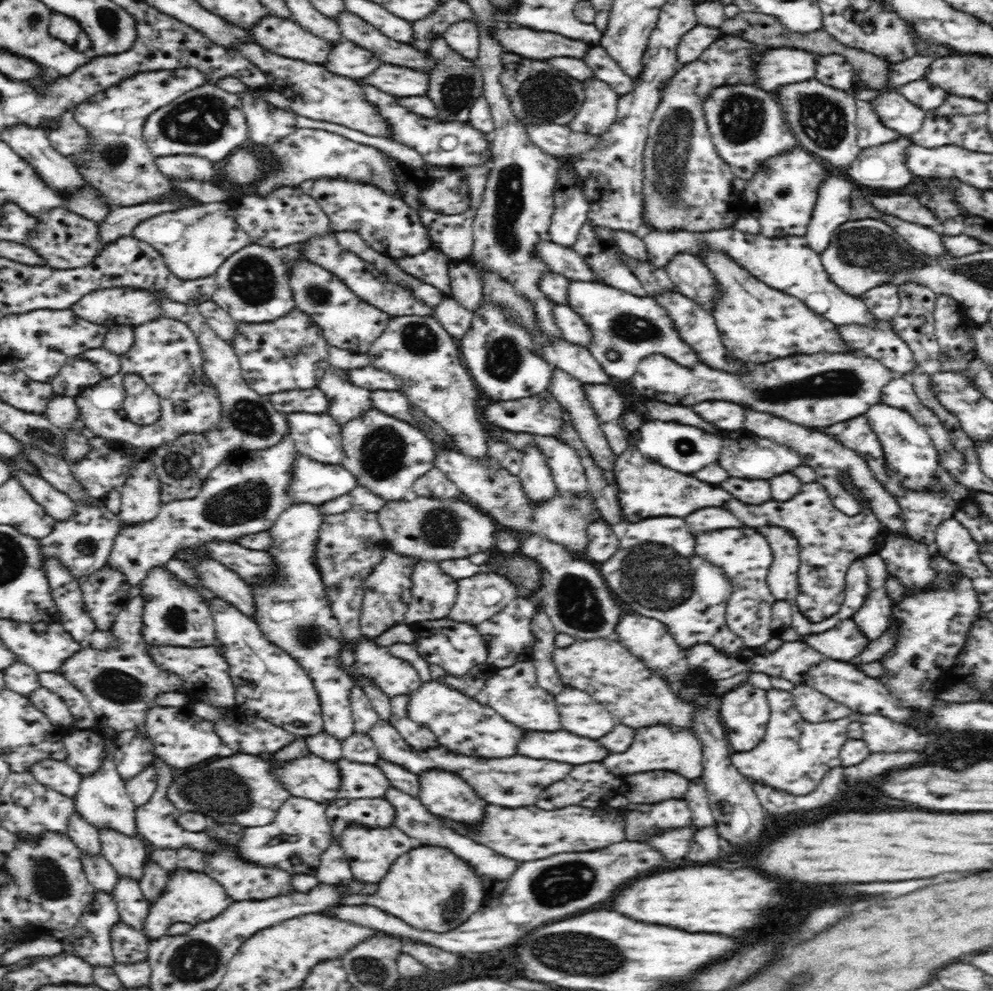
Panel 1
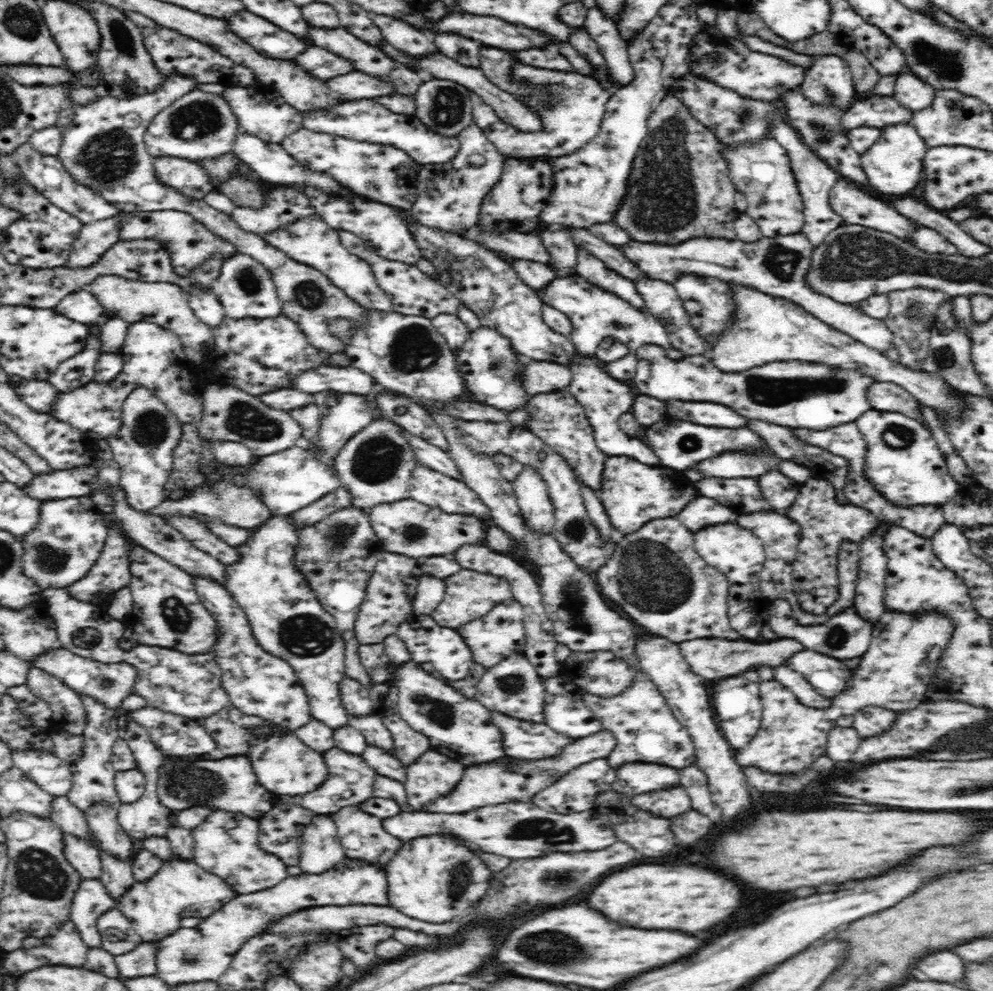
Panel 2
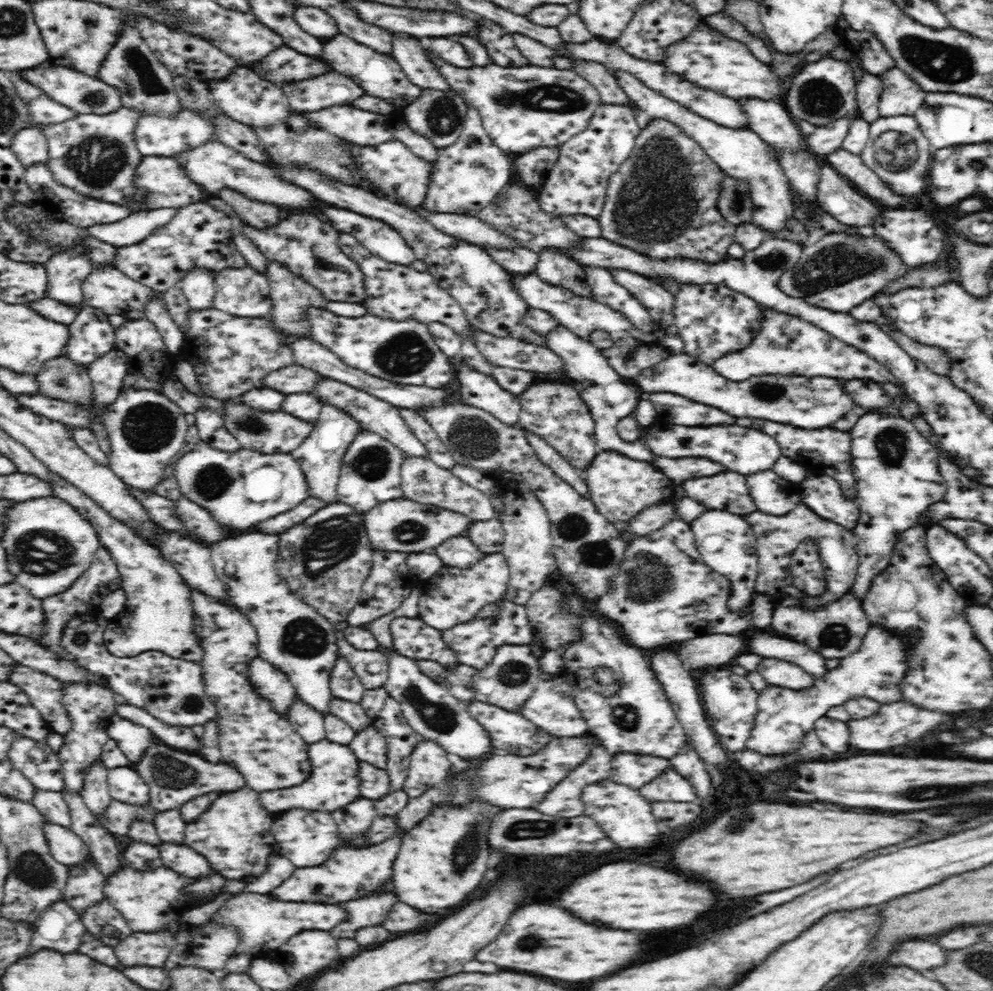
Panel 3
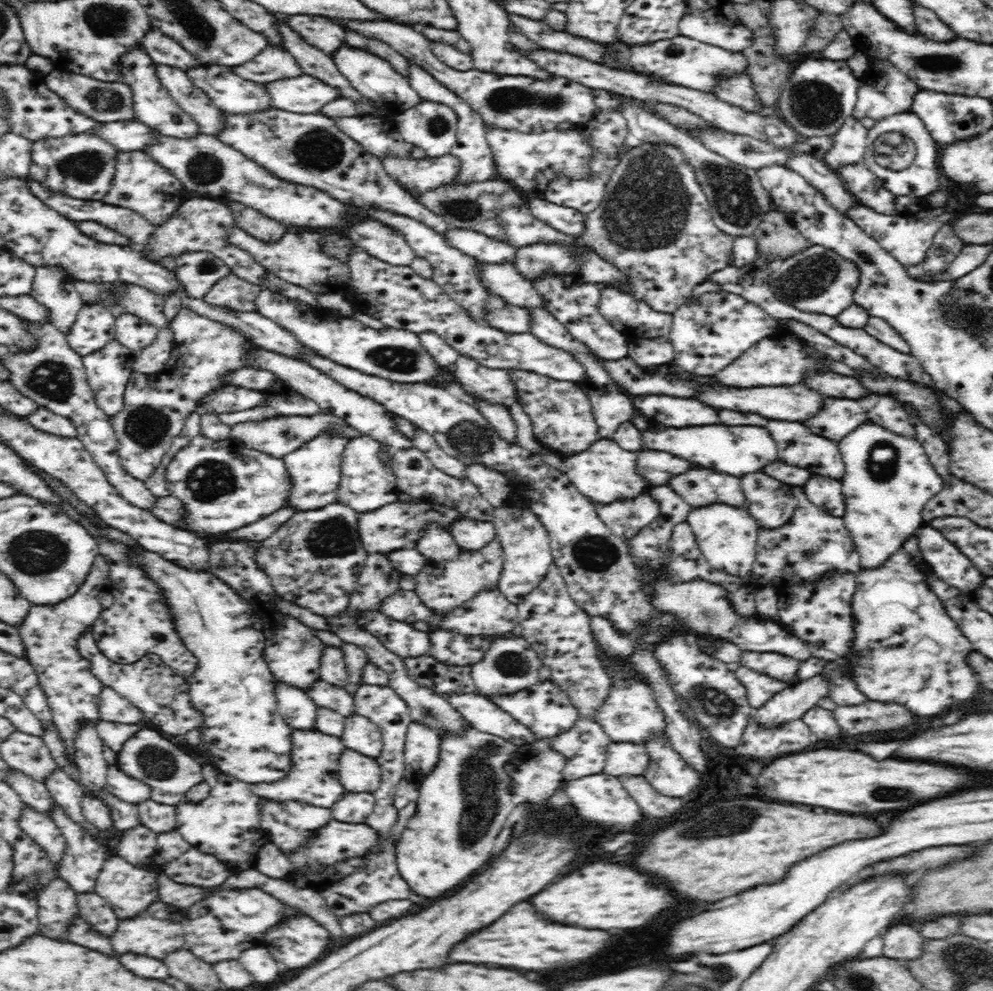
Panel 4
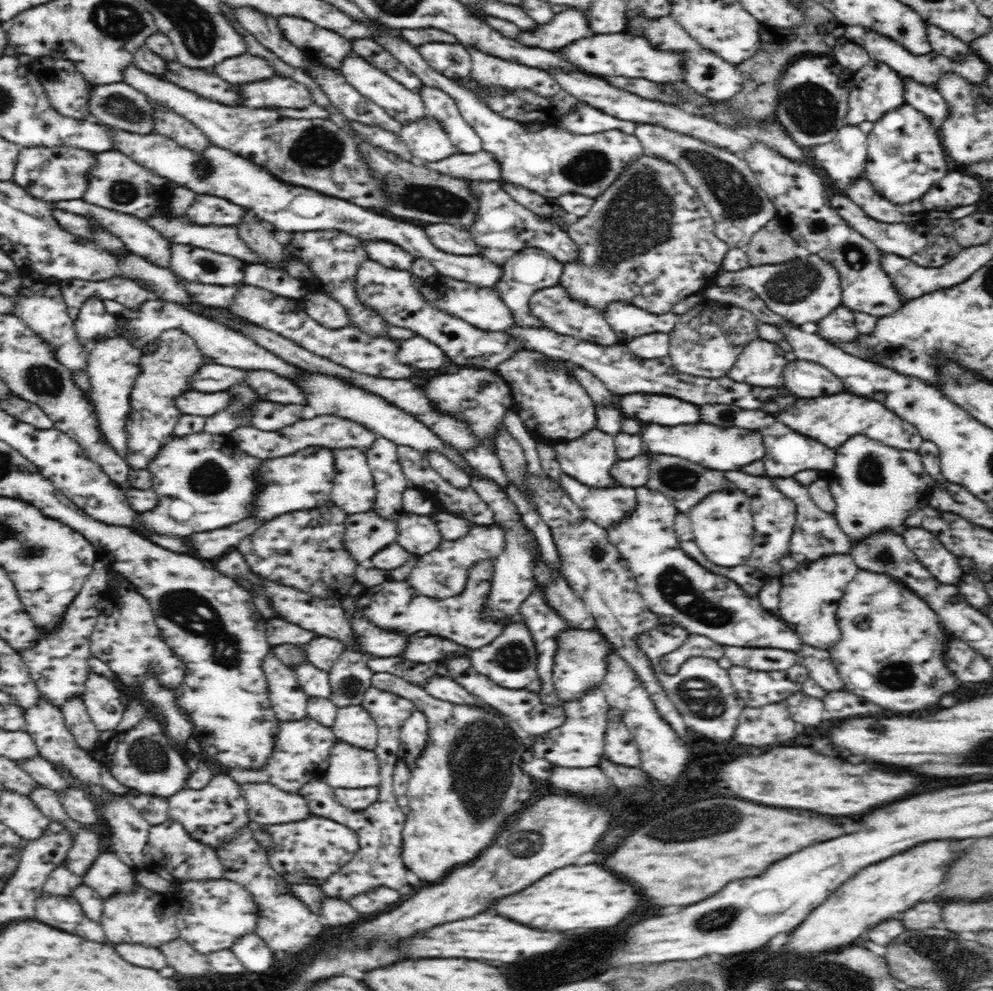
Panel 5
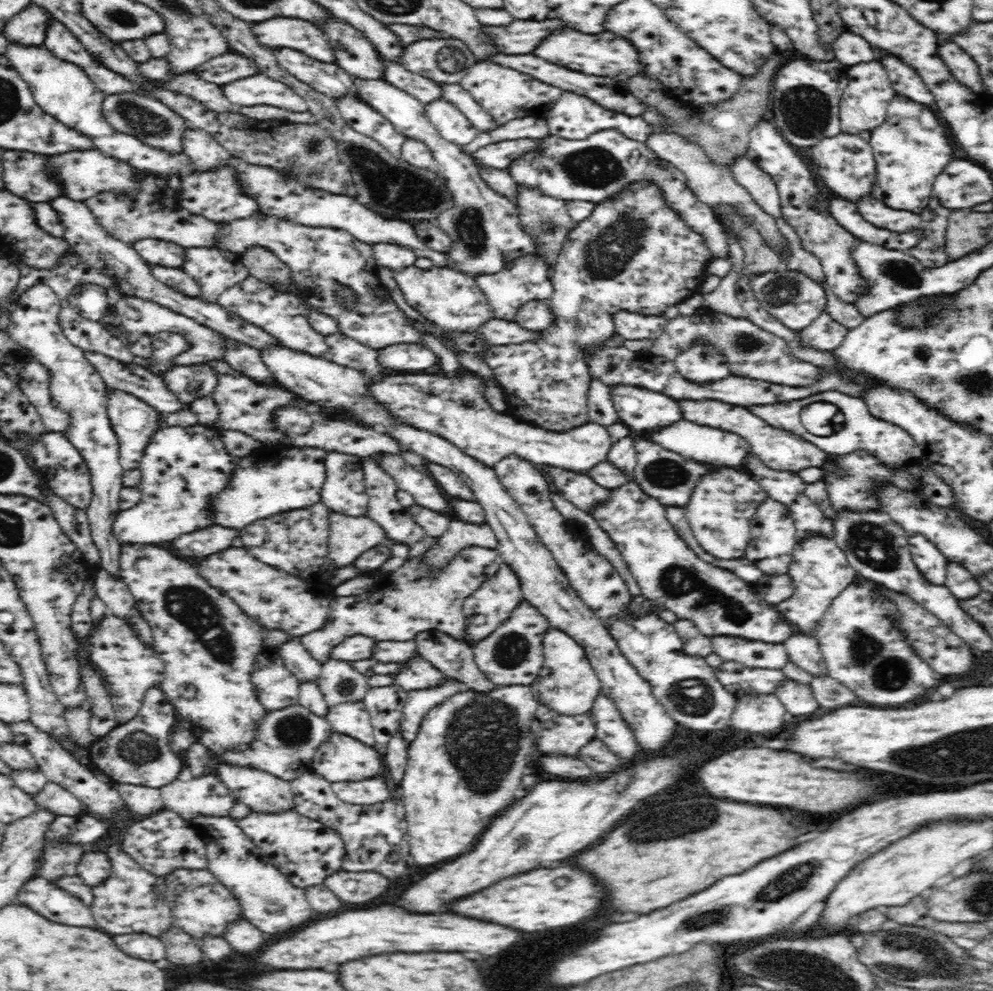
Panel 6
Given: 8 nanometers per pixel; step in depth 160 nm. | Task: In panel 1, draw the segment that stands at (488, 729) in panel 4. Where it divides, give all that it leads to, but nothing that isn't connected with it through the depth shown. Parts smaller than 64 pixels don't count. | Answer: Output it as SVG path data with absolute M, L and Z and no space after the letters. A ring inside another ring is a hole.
M566 730L560 732L526 732L518 742L516 754L530 756L536 760L558 760L566 764L598 762L608 756L596 740L574 736Z

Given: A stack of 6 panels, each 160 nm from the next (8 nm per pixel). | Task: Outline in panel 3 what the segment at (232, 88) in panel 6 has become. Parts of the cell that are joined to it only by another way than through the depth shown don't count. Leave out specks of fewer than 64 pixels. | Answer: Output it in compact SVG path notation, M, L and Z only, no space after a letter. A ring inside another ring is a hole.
M330 71L312 80L284 83L280 86L294 113L310 113L337 105L351 105L353 100L364 95L360 85L349 77Z

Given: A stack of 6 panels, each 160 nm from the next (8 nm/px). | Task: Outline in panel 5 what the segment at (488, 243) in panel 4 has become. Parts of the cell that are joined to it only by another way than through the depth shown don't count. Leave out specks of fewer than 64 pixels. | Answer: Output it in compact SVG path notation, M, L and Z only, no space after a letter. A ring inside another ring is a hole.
M427 223L423 228L431 243L444 252L460 256L481 256L481 248L466 228L450 223Z

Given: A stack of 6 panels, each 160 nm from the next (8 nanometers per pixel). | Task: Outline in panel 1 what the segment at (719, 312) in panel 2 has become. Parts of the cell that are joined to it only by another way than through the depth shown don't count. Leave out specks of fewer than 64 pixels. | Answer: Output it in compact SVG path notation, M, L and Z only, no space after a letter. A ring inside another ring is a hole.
M682 252L676 254L664 269L674 283L676 291L700 303L700 306L712 310L712 298L716 294L718 284L712 271L700 257Z

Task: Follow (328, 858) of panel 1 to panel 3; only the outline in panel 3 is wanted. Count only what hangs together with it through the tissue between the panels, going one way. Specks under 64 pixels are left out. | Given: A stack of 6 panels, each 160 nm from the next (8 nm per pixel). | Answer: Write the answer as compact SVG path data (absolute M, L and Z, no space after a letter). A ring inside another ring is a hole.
M291 808L278 814L274 818L274 838L272 842L280 842L280 852L282 856L290 858L294 862L294 866L298 868L304 868L304 866L318 866L322 864L336 848L340 846L340 837L338 827L331 812L306 812L306 810L300 810L299 808Z

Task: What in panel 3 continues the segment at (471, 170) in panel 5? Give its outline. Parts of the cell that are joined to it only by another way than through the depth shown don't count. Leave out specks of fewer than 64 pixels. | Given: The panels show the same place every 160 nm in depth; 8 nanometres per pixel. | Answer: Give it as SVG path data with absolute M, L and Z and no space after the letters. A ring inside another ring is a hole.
M342 141L342 145L358 158L356 166L352 166L352 169L356 170L356 173L360 176L368 178L368 182L374 184L375 190L380 190L384 194L384 198L394 200L398 204L404 204L406 207L410 206L410 208L422 205L428 193L434 162L422 160L400 141L384 142L372 146L372 148L370 146L364 148L364 146L358 146L347 141Z

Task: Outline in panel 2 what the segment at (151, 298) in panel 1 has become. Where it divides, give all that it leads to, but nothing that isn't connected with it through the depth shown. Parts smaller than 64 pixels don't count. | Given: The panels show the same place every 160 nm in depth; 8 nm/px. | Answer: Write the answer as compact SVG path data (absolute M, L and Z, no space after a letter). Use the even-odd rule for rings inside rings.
M86 289L65 296L53 309L58 314L63 314L75 322L82 322L86 326L90 322L102 326L106 320L114 318L113 312L108 316L108 312L96 297Z

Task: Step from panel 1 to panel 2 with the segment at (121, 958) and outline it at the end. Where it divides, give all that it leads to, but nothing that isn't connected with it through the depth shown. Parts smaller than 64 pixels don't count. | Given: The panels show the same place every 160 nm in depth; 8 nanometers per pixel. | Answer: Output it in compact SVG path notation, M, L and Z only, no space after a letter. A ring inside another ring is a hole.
M110 909L97 918L101 932L101 946L115 957L134 950L143 938L134 930L128 917L120 909Z

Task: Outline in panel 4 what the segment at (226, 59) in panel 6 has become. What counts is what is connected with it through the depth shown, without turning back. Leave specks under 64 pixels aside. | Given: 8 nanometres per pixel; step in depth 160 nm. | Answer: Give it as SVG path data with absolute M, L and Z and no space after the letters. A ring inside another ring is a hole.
M268 46L264 52L254 56L253 60L242 66L234 67L234 70L238 77L264 86L274 80L303 75L296 59L290 56L286 50L276 48L276 46Z

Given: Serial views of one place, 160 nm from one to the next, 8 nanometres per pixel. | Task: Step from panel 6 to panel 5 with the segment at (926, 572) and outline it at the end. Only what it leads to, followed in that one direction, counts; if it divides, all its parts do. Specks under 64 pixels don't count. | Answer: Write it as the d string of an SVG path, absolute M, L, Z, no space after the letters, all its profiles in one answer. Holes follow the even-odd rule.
M909 528L904 532L906 546L918 558L932 576L942 584L957 585L965 574L958 564L958 558L950 554L938 538L922 528Z

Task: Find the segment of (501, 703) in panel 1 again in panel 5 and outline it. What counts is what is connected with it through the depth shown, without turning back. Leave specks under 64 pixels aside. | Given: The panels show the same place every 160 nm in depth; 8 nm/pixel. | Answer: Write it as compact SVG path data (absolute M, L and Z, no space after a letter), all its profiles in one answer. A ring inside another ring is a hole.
M519 616L514 617L512 622L508 623L490 644L474 650L476 652L470 654L474 670L490 678L492 682L500 687L520 690L538 678L537 666L539 657L536 645L528 627L526 627L526 623Z

